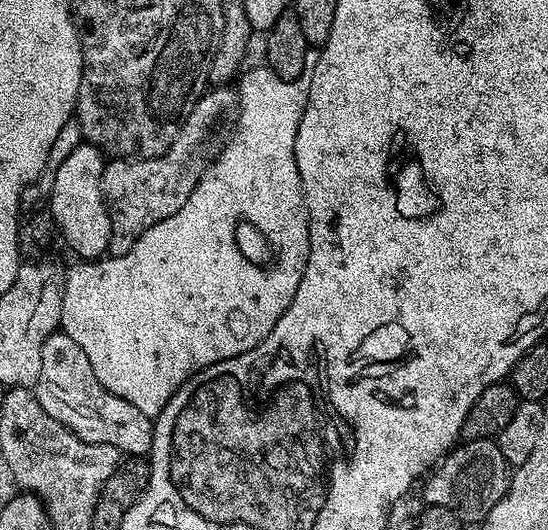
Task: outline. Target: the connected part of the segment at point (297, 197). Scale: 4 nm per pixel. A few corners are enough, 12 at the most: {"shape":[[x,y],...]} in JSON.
{"shape":[[268,65],[235,138],[130,254],[68,271],[60,329],[157,419],[255,348],[309,259]]}

